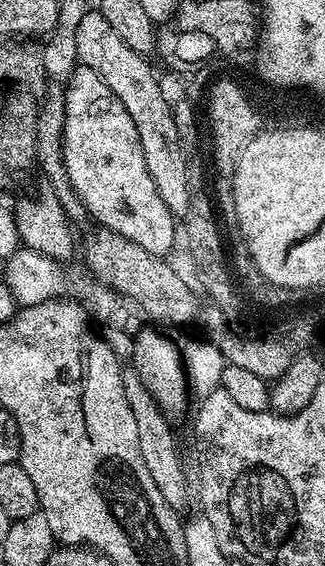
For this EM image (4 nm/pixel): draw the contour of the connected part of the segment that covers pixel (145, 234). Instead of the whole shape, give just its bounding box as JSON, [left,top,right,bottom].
[63,66,179,258]

